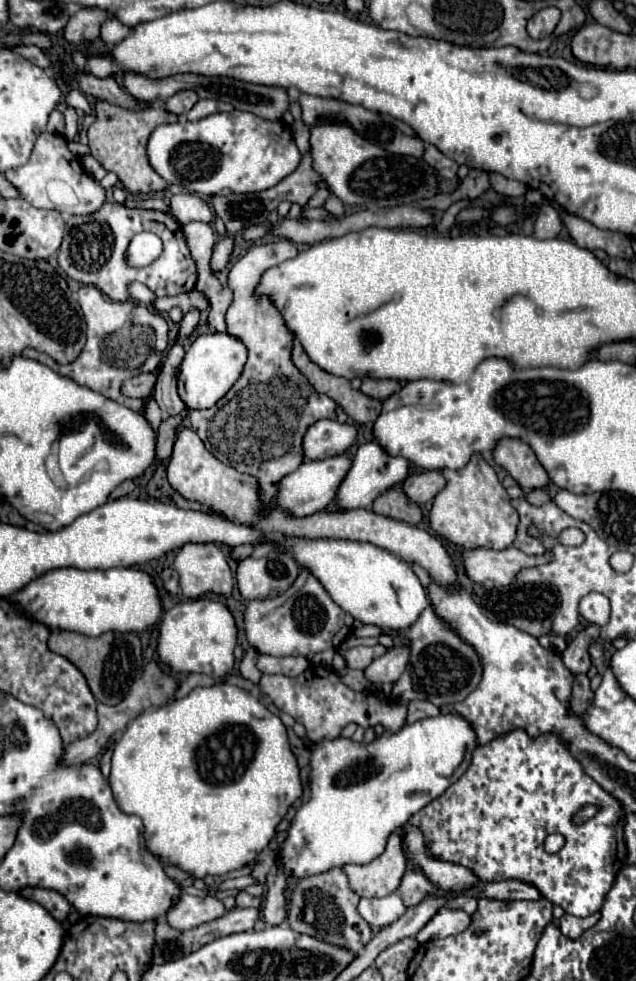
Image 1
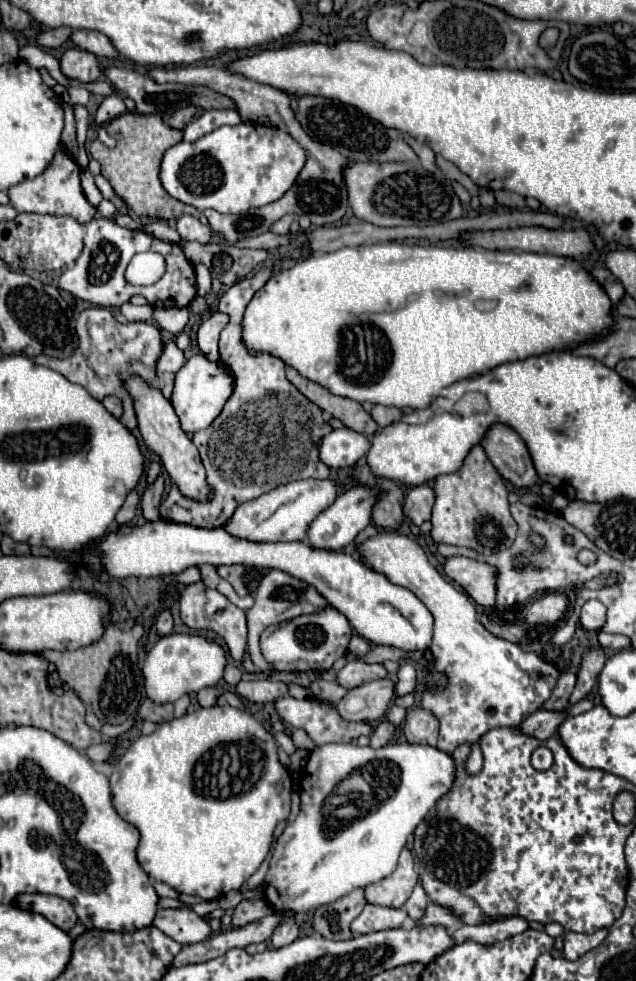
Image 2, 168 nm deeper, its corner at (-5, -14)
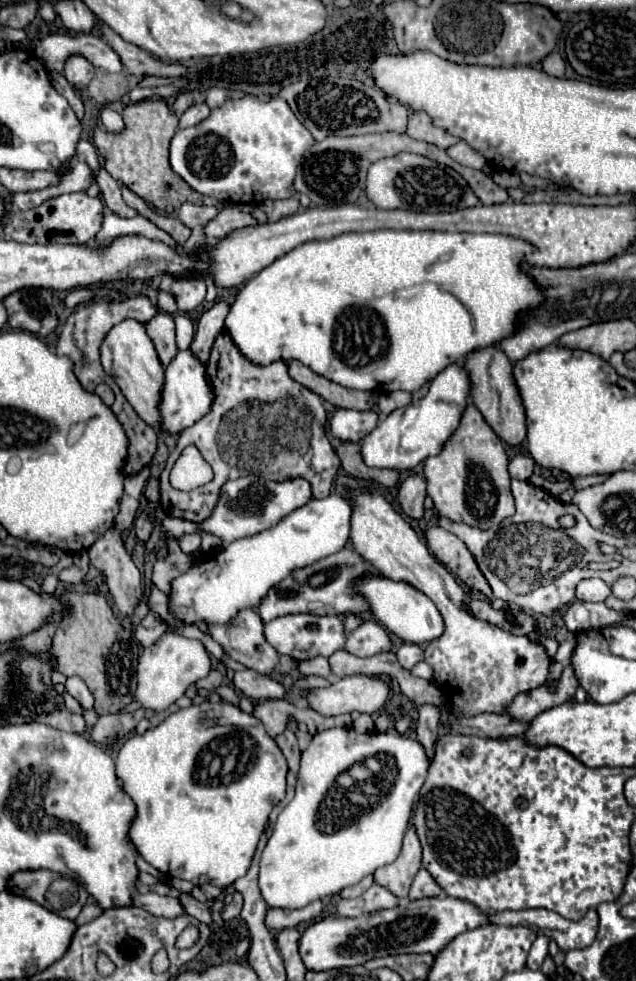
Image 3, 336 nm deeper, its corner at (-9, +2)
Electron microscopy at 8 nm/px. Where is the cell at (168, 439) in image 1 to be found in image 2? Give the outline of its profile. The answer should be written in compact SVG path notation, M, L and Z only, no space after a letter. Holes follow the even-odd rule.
M159 474L155 478L155 482L151 482L141 498L141 510L145 520L159 520L159 504L161 504L161 496L163 496L163 488L165 488L165 478L163 474Z

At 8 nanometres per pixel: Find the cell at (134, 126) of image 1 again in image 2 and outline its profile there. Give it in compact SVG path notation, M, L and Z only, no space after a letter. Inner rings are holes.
M121 114L107 122L107 132L111 136L117 136L117 146L107 148L103 142L93 140L89 152L91 156L101 164L101 174L109 180L115 194L139 216L139 218L179 218L183 214L199 216L203 224L207 224L207 218L197 208L183 204L163 192L163 186L159 182L159 164L163 158L163 152L183 140L183 132L167 126L159 116L137 116L137 114Z

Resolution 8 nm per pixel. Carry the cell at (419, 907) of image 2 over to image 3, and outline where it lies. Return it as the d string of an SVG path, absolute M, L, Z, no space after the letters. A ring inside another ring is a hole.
M421 868L413 880L411 892L409 892L409 900L419 900L419 898L427 898L427 896L443 896L443 888L433 880L433 876Z

